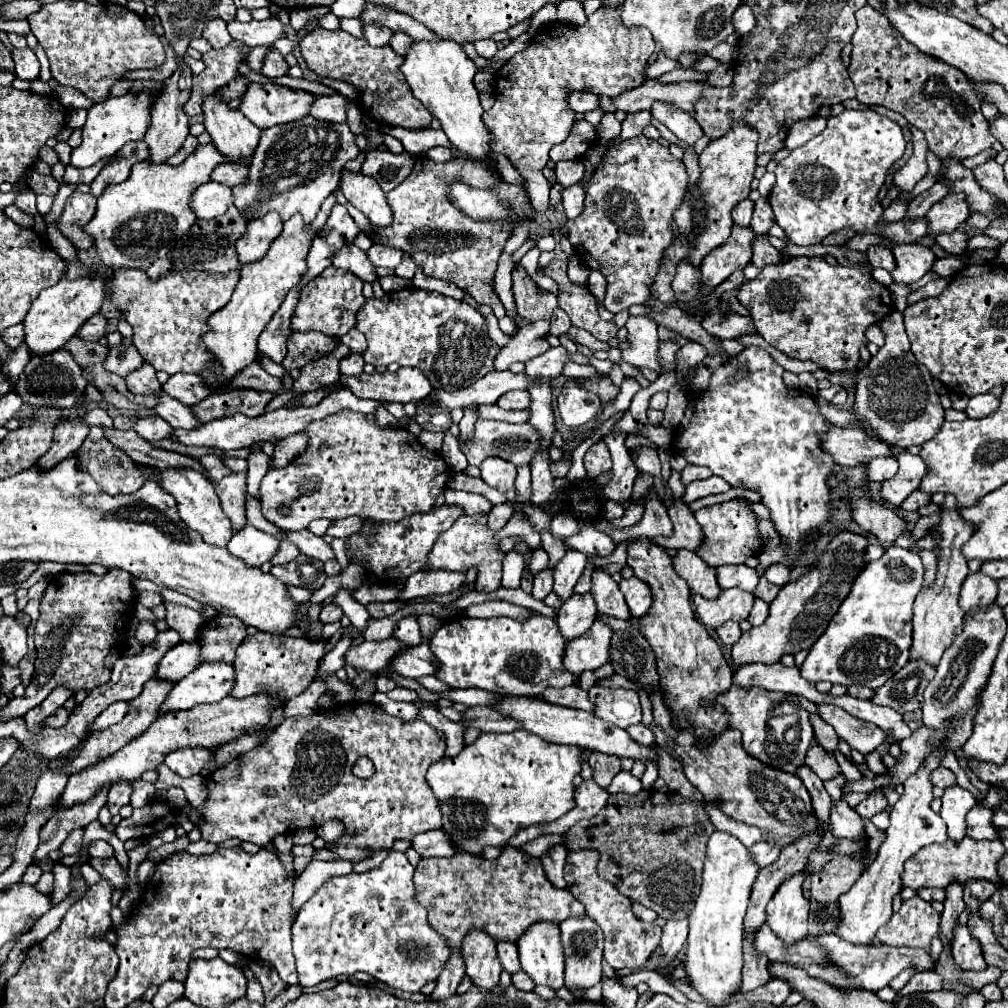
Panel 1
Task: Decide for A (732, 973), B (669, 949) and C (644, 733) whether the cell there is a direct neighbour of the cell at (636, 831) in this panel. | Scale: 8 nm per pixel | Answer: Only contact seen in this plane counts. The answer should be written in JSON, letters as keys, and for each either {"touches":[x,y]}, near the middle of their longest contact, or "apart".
{"A":{"touches":[701,873]},"B":{"touches":[677,918]},"C":"apart"}

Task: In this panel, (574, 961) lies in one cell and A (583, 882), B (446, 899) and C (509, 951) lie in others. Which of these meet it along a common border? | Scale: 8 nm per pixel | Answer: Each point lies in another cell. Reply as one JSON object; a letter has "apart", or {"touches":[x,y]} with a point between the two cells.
{"A":{"touches":[600,929]},"B":{"touches":[571,917]},"C":"apart"}

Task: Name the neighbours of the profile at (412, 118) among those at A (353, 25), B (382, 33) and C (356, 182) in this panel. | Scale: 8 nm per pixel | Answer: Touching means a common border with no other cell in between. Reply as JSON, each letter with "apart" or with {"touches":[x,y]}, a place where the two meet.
{"A":{"touches":[350,34]},"B":{"touches":[373,46]},"C":"apart"}

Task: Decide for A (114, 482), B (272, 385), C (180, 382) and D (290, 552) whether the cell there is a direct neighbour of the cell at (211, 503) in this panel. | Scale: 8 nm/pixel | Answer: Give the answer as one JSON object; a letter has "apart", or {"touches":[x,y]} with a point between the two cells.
{"A":{"touches":[139,472]},"B":"apart","C":"apart","D":"apart"}

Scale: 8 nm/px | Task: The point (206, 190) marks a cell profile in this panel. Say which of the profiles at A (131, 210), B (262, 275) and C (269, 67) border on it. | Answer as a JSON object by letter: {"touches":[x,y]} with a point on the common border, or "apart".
{"A":{"touches":[190,198]},"B":"apart","C":"apart"}

